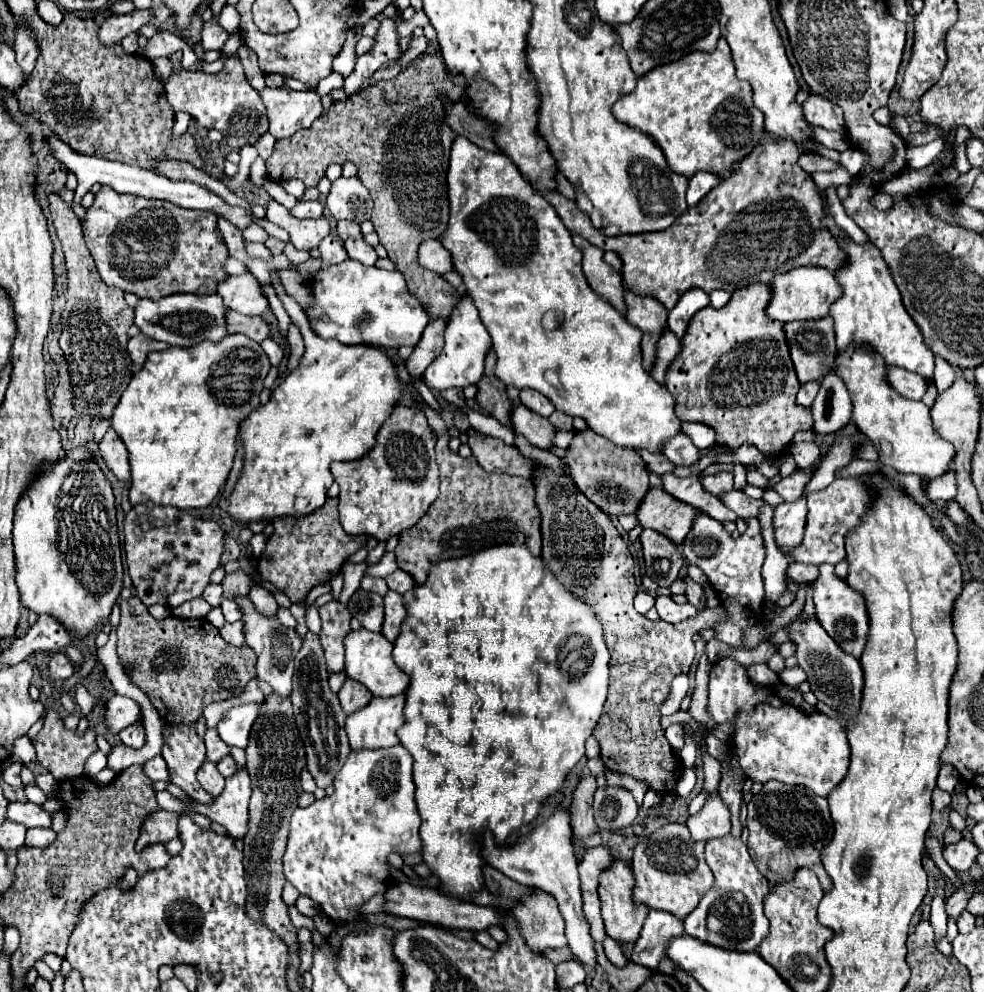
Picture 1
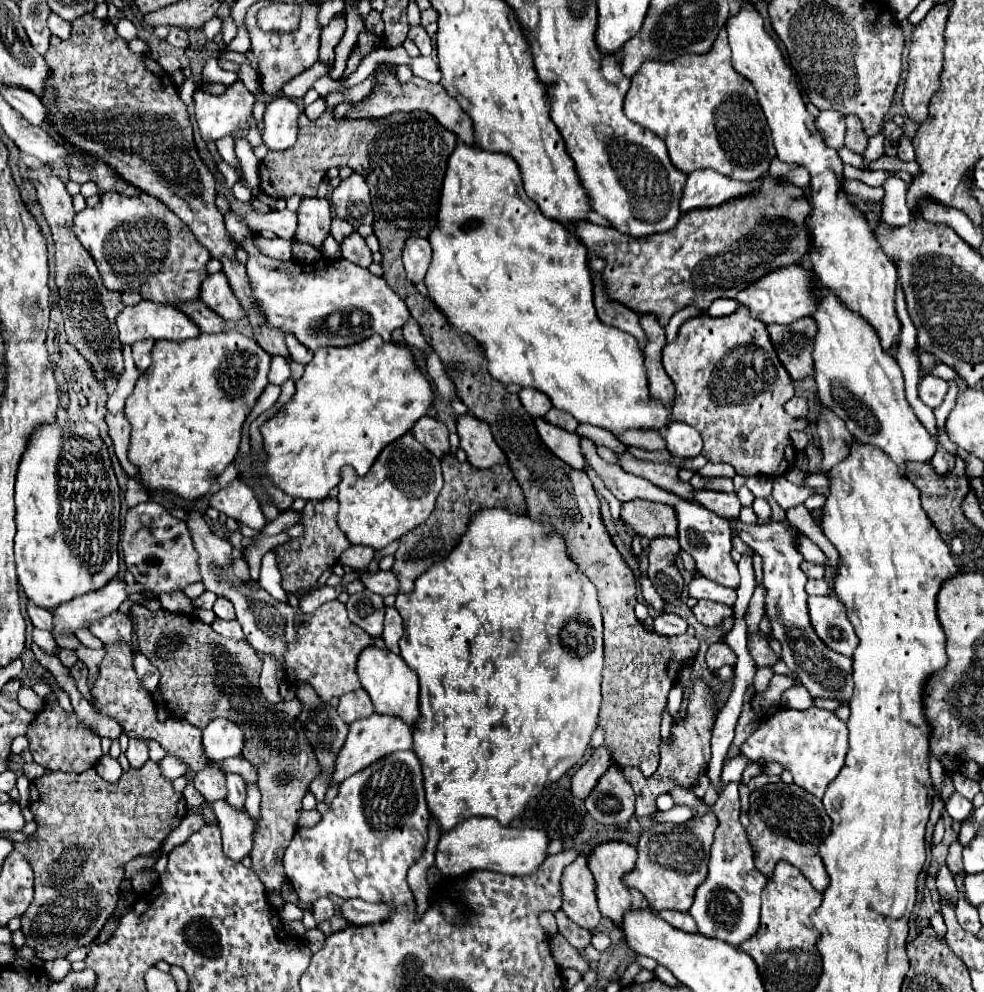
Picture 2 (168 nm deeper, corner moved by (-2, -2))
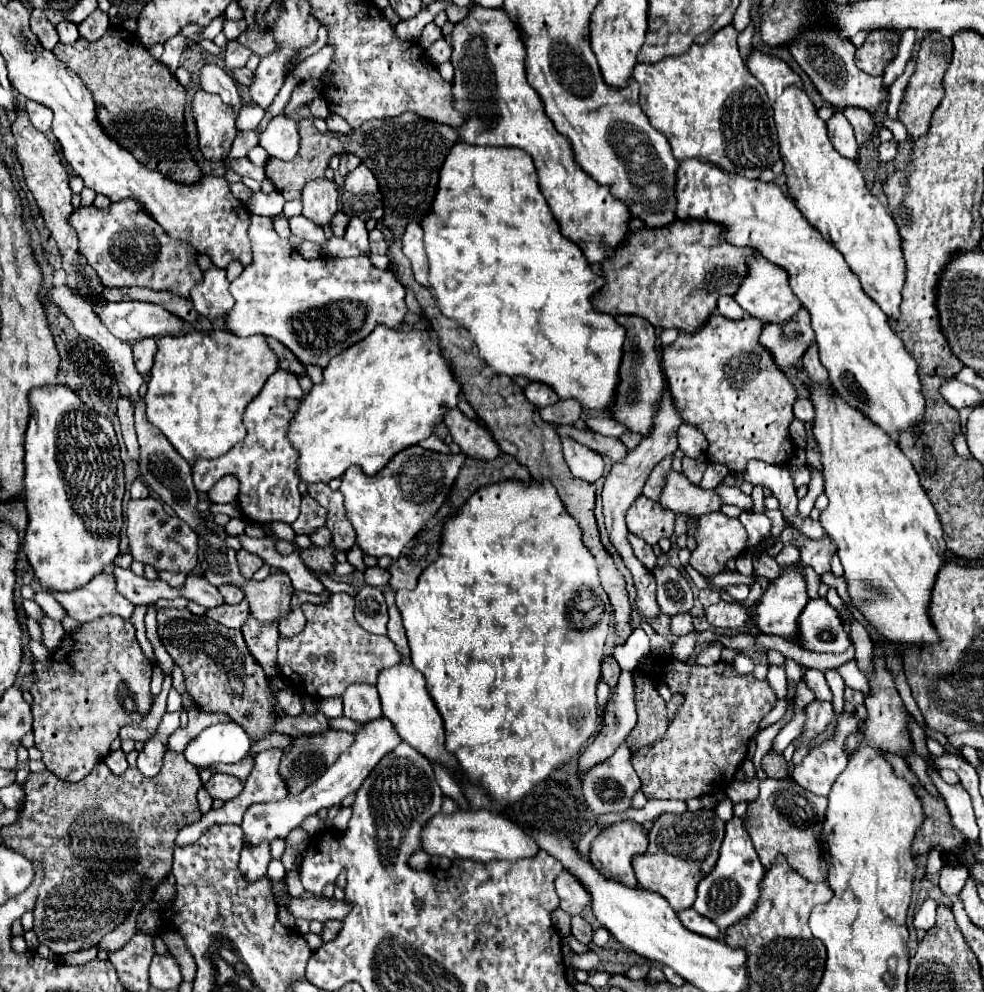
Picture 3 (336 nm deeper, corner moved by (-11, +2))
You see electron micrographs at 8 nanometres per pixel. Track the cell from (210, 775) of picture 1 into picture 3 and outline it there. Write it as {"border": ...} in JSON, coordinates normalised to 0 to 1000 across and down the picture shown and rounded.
{"border":[[[218,779],[206,793],[210,795],[210,799],[216,805],[225,805],[225,807],[233,807],[233,805],[241,803],[247,795],[247,791],[241,783],[229,781],[229,779]]]}

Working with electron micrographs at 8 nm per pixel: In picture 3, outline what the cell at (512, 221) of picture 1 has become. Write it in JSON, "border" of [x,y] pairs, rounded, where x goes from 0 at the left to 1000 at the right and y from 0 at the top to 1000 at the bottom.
{"border":[[[464,142],[460,146],[460,150],[456,150],[456,158],[452,160],[452,164],[448,168],[444,195],[442,195],[436,219],[432,219],[428,223],[428,229],[432,233],[436,281],[438,281],[440,293],[442,293],[442,301],[446,303],[446,309],[452,316],[452,320],[464,324],[479,336],[479,340],[485,344],[485,350],[489,352],[489,360],[497,366],[499,372],[503,376],[517,378],[517,380],[532,378],[538,384],[550,384],[554,388],[562,390],[570,402],[582,400],[582,402],[590,404],[590,408],[597,412],[609,412],[609,414],[617,416],[617,412],[623,404],[621,398],[627,390],[627,372],[629,372],[629,364],[631,364],[631,356],[633,356],[635,332],[631,332],[631,328],[625,324],[625,320],[621,320],[617,316],[607,316],[601,309],[601,297],[605,297],[615,283],[613,283],[613,279],[609,279],[601,273],[590,251],[582,243],[578,243],[576,239],[570,237],[568,227],[566,227],[564,219],[560,217],[552,195],[548,193],[542,160],[534,152],[527,152],[521,148],[483,148],[483,146]]]}

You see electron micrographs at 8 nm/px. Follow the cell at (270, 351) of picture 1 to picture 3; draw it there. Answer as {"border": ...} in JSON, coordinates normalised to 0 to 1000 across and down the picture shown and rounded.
{"border":[[[282,372],[263,398],[253,406],[253,410],[247,416],[247,426],[251,430],[251,439],[247,445],[243,445],[231,459],[221,463],[206,463],[200,461],[196,467],[196,487],[200,495],[212,495],[216,487],[221,487],[229,479],[237,479],[243,483],[243,499],[241,509],[251,521],[249,525],[257,527],[277,527],[288,525],[296,529],[304,521],[304,481],[302,481],[302,463],[304,457],[292,443],[292,432],[298,422],[298,416],[290,410],[290,402],[300,400],[308,402],[308,394],[304,390],[302,380],[298,376],[290,376],[288,372]]]}

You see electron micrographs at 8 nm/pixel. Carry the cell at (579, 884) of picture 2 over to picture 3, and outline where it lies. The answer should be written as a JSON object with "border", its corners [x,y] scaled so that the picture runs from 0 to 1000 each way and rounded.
{"border":[[[570,878],[564,886],[564,898],[568,902],[568,914],[578,922],[588,922],[599,912],[599,900],[576,878]]]}

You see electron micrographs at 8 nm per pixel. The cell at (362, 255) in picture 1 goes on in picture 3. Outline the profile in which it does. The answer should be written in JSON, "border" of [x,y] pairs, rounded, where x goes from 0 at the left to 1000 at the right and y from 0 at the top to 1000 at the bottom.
{"border":[[[357,219],[353,231],[351,231],[351,241],[359,247],[363,247],[367,253],[375,255],[375,241],[373,241],[373,231],[371,225],[365,219]]]}

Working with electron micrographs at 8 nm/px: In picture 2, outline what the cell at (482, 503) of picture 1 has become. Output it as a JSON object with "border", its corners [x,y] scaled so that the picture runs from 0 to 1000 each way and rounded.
{"border":[[[451,459],[449,475],[451,475],[451,491],[447,495],[439,521],[435,521],[435,525],[431,525],[431,529],[423,531],[419,537],[404,543],[404,553],[400,557],[402,568],[398,576],[407,586],[409,598],[417,598],[421,594],[421,586],[429,578],[433,578],[439,570],[455,561],[455,557],[467,547],[470,539],[474,537],[482,517],[490,513],[510,511],[522,519],[535,519],[535,505],[530,491],[522,483],[522,477],[518,475],[516,469],[500,469],[498,473],[488,475],[480,471],[476,465],[467,467],[461,459]]]}

